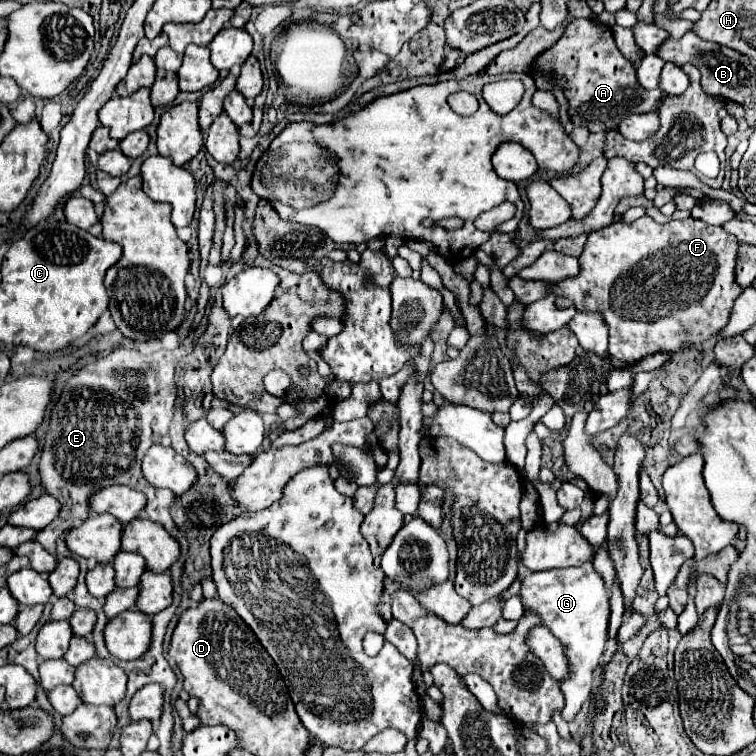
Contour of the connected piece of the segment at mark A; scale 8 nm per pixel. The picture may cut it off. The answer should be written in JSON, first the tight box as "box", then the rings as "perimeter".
{"box":[533,19,665,133],"perimeter":[[[575,19],[565,29],[563,37],[549,49],[549,53],[543,53],[533,67],[545,75],[549,71],[555,73],[555,81],[535,77],[537,87],[551,89],[553,83],[559,83],[569,99],[571,121],[587,127],[591,133],[619,127],[619,123],[631,113],[631,105],[633,113],[657,113],[665,97],[665,93],[647,91],[639,85],[633,63],[619,53],[611,29],[597,19]]]}

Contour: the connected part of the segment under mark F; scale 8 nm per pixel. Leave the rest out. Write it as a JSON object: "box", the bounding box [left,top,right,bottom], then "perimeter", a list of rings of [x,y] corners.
{"box":[553,215,743,365],"perimeter":[[[643,215],[641,219],[637,219],[635,223],[631,225],[623,225],[619,221],[611,223],[609,227],[603,227],[603,229],[597,229],[593,231],[589,237],[587,237],[587,243],[585,243],[585,249],[579,257],[581,261],[581,273],[579,277],[571,279],[571,281],[559,281],[559,293],[553,293],[553,295],[559,295],[559,297],[567,297],[575,303],[577,309],[585,309],[585,311],[601,311],[603,317],[605,317],[605,323],[609,327],[609,353],[619,359],[621,363],[625,365],[635,365],[637,361],[641,361],[643,357],[647,355],[653,355],[653,353],[659,353],[659,351],[667,351],[667,353],[673,353],[673,351],[681,351],[685,349],[687,345],[691,343],[703,343],[707,339],[711,339],[727,321],[729,321],[729,315],[731,315],[731,309],[733,309],[733,303],[735,299],[741,295],[743,289],[739,289],[739,285],[735,285],[735,253],[737,253],[737,247],[739,247],[739,241],[735,235],[727,233],[723,227],[713,227],[713,225],[707,225],[699,219],[683,219],[683,221],[669,221],[665,225],[659,225],[655,223],[649,215]]]}

